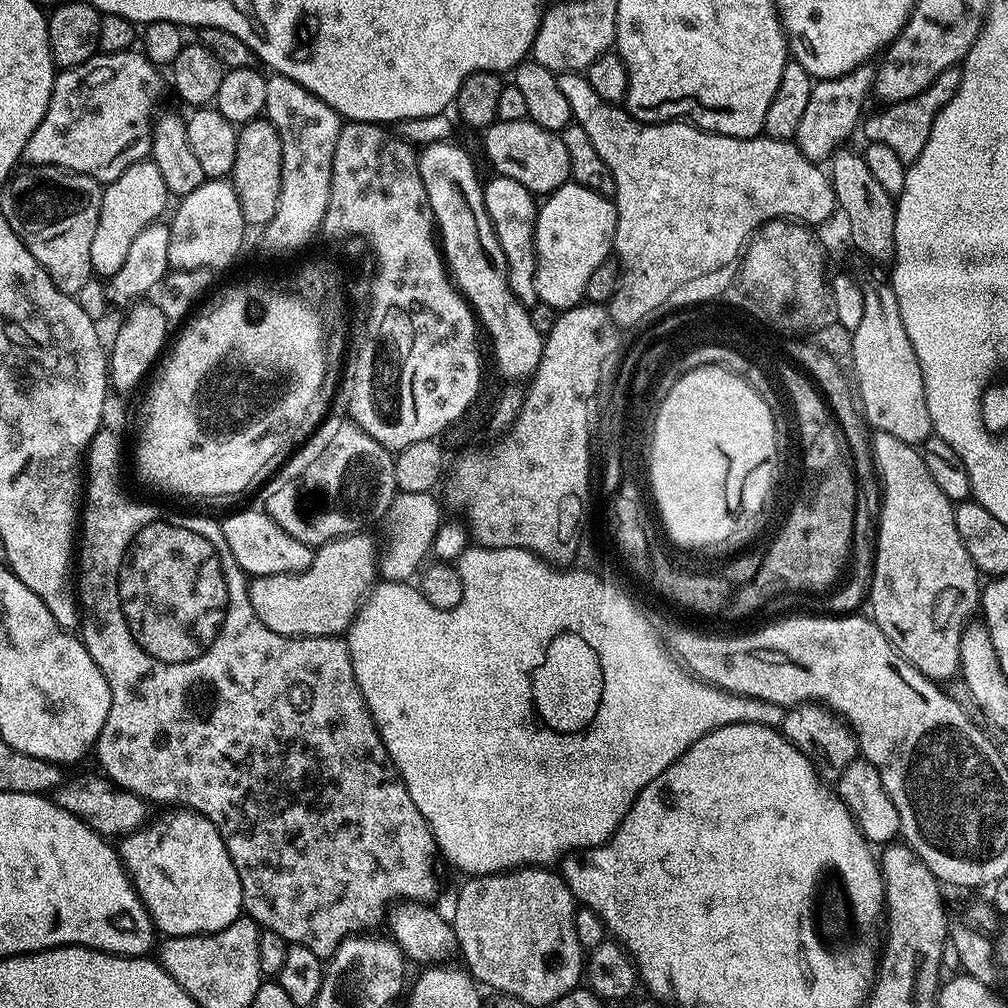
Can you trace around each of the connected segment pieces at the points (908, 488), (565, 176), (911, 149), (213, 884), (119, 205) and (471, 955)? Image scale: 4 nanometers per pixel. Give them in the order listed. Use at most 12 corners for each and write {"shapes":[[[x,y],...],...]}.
{"shapes":[[[876,432],[868,600],[900,657],[945,682],[980,608],[953,501]],[[533,120],[483,129],[495,171],[534,194],[570,180],[563,135]],[[960,68],[862,124],[865,141],[890,146],[906,166],[954,98]],[[176,810],[119,841],[157,933],[244,912],[214,826]],[[148,158],[106,185],[90,242],[97,277],[122,270],[130,242],[170,201]],[[559,871],[473,876],[450,915],[477,985],[530,1006],[586,952]]]}

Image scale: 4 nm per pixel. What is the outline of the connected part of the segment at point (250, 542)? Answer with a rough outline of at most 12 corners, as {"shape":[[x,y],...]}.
{"shape":[[259,507],[219,521],[252,578],[306,570],[313,549]]}

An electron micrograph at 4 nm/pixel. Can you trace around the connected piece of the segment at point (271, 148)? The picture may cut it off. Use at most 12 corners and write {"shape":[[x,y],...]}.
{"shape":[[267,118],[237,131],[230,182],[244,223],[278,210],[282,142]]}

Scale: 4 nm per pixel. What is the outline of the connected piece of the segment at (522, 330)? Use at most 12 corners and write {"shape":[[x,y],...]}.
{"shape":[[456,142],[419,149],[446,267],[508,382],[544,337],[510,290],[482,180]]}

